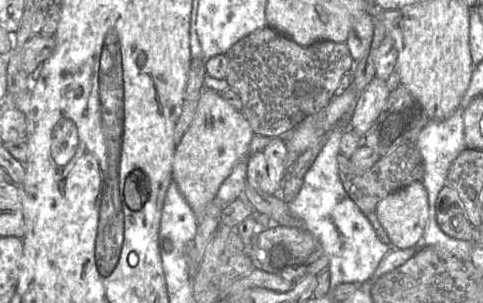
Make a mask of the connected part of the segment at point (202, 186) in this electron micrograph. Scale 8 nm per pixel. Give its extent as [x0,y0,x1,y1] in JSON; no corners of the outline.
[172,86,254,222]

